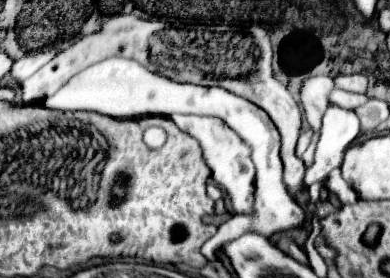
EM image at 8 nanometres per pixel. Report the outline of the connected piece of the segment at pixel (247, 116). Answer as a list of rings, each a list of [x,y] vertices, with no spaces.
[[[110,57],[74,75],[52,97],[48,97],[44,105],[48,109],[60,109],[60,111],[96,111],[102,115],[118,117],[118,119],[134,119],[134,117],[146,117],[146,115],[170,117],[174,113],[208,115],[208,117],[222,119],[232,131],[236,131],[236,135],[242,137],[242,141],[252,147],[252,161],[256,165],[254,209],[248,215],[232,215],[226,223],[218,227],[218,233],[202,245],[200,251],[208,261],[216,261],[224,243],[230,243],[238,239],[240,235],[246,235],[248,231],[256,231],[258,235],[272,237],[276,233],[300,229],[306,225],[308,211],[302,205],[298,205],[298,201],[288,191],[282,177],[280,135],[276,131],[276,125],[268,117],[268,113],[264,113],[264,109],[222,87],[176,83],[158,73],[150,73],[144,65],[140,65],[134,59]]]

